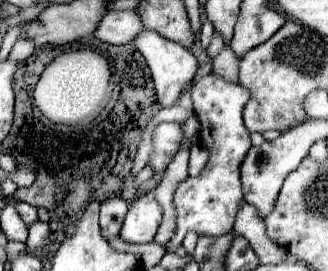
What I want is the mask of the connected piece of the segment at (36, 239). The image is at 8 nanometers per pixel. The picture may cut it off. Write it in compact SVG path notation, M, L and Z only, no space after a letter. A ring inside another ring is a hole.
M35 222L29 226L29 240L27 240L27 248L29 250L37 250L43 248L49 242L49 224L47 222Z

